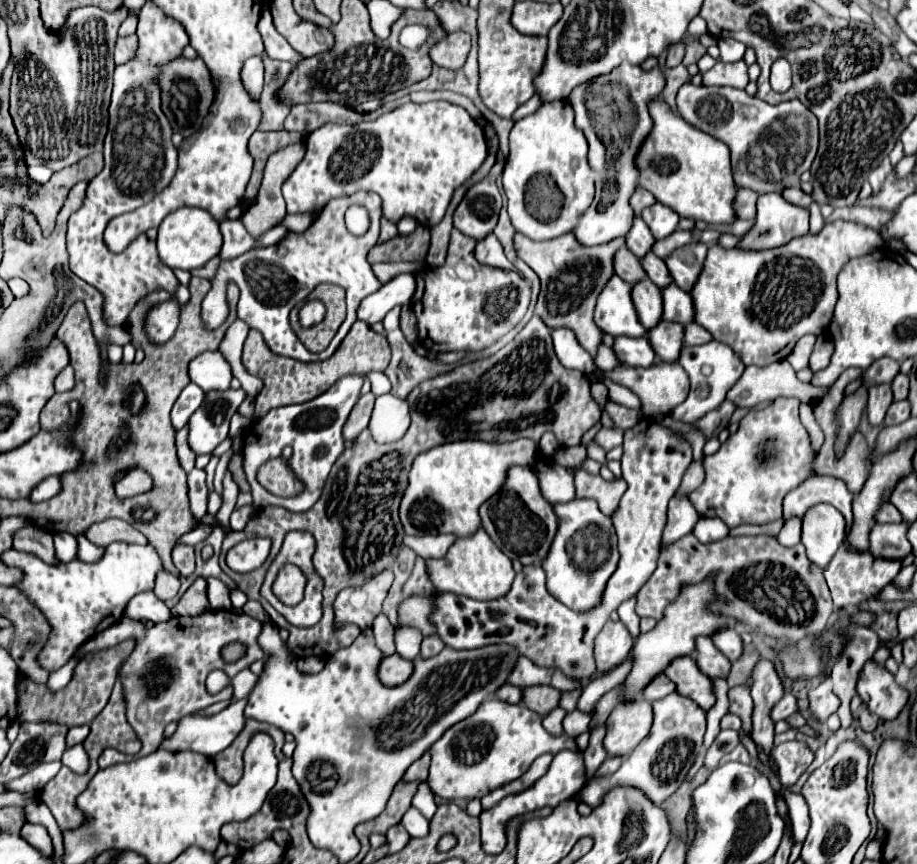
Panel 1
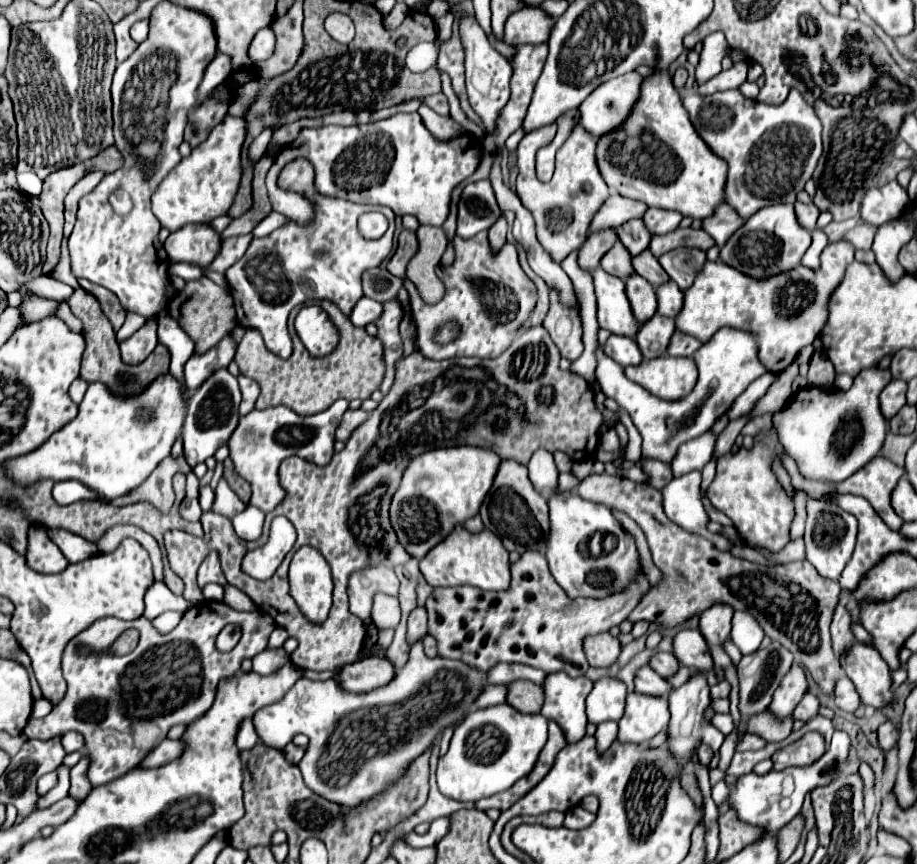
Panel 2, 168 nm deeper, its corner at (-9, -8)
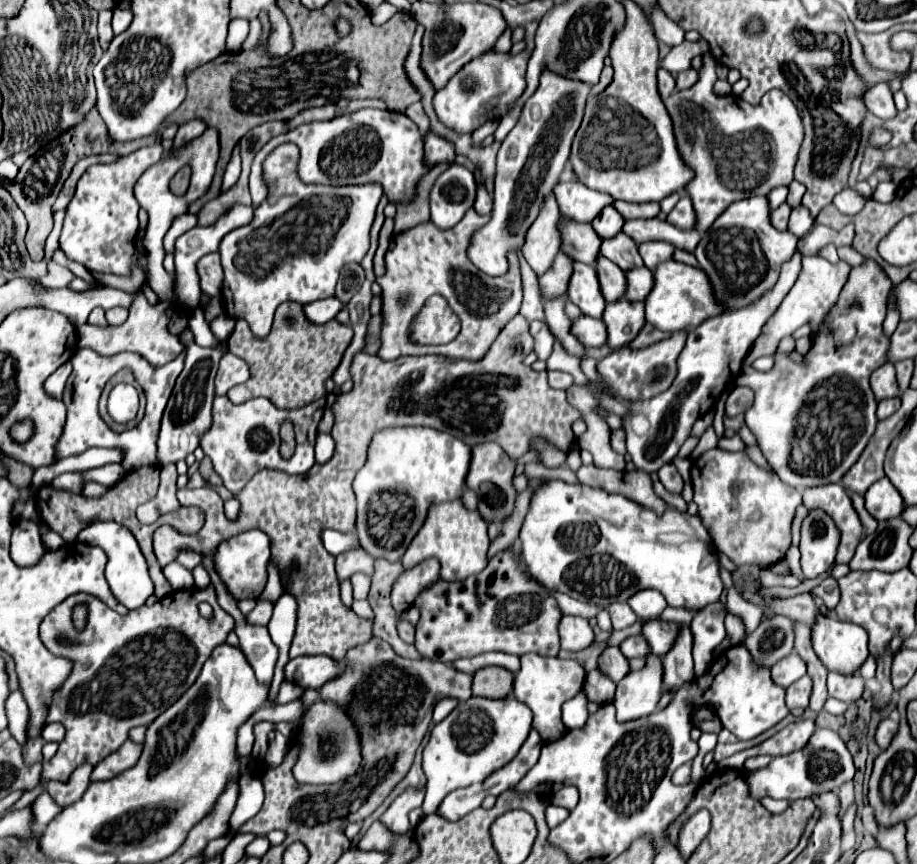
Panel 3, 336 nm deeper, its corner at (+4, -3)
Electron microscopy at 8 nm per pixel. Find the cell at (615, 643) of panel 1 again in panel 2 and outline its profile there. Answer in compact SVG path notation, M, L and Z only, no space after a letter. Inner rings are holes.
M596 634L594 638L586 638L586 658L594 668L608 668L620 656L620 640L606 634Z

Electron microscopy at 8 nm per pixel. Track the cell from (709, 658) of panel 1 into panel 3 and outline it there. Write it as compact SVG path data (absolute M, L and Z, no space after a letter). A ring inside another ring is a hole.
M649 619L641 627L641 635L649 643L651 653L657 653L659 657L663 657L669 651L669 645L673 645L673 637L677 635L677 623Z

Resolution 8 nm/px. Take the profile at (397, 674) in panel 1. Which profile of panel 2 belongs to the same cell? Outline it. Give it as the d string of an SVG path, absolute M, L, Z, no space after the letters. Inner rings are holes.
M366 658L362 662L354 662L344 666L338 680L346 682L348 690L354 692L370 692L374 688L386 686L394 680L396 666L388 658Z

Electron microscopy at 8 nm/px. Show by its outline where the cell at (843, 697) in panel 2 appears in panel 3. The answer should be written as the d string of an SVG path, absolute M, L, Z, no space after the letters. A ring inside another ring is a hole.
M831 671L829 679L827 679L827 689L829 689L831 697L845 701L845 703L853 703L863 695L865 685L863 685L863 677L859 673L843 675L843 673Z

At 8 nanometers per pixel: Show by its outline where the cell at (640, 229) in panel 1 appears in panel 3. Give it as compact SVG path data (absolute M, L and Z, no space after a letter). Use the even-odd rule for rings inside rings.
M607 205L607 207L603 207L603 211L591 221L591 227L595 229L595 233L601 237L601 239L605 239L605 237L613 237L613 235L617 235L619 231L621 231L621 225L625 223L625 219L611 207L611 205Z

